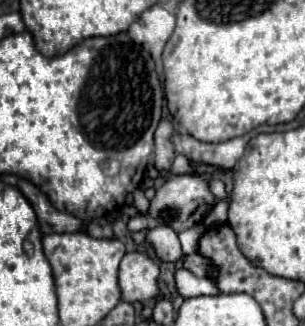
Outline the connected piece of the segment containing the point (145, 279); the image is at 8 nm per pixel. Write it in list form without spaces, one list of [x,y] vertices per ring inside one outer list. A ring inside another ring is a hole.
[[[128,252],[120,262],[118,284],[122,290],[122,300],[126,302],[148,302],[160,296],[158,286],[160,268],[144,252]]]

